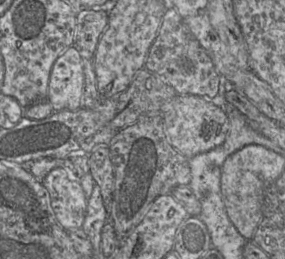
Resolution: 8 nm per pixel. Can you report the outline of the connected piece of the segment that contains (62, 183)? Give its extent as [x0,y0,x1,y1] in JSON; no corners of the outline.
[42,167,88,231]

